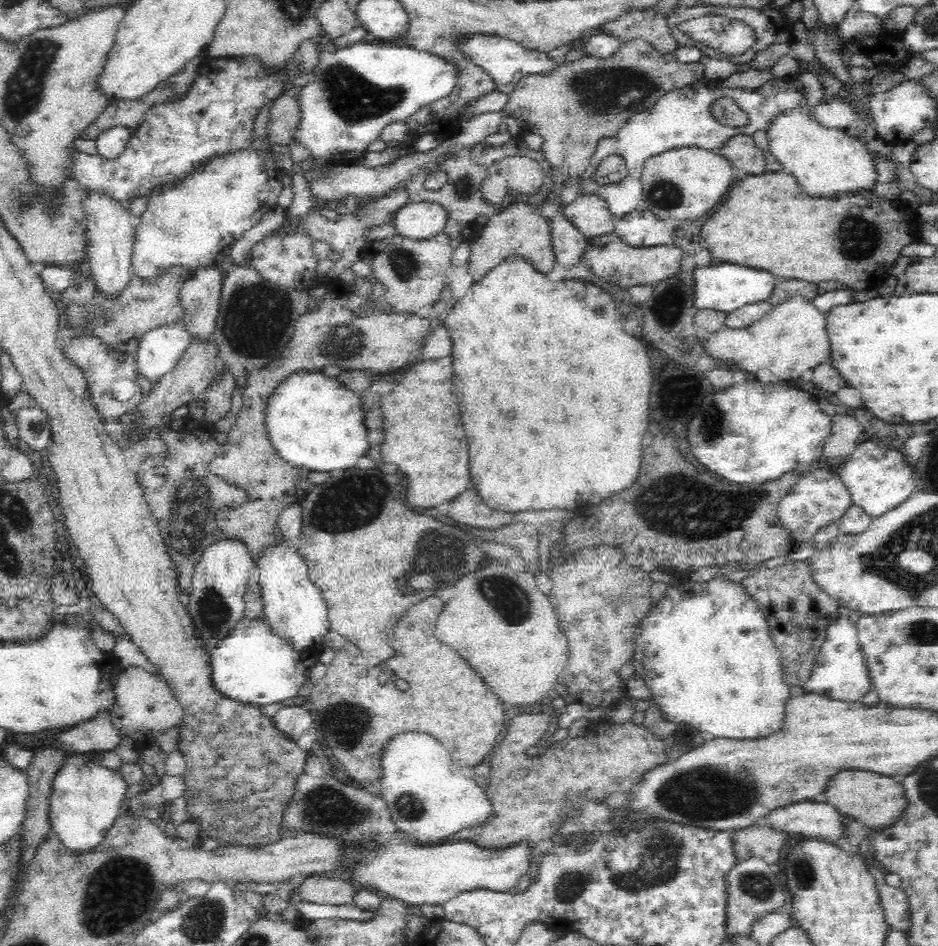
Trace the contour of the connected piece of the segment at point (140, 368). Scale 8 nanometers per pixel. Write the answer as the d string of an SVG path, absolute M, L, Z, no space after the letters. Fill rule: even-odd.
M180 322L158 326L141 337L135 357L137 374L154 384L170 372L188 346L191 336Z

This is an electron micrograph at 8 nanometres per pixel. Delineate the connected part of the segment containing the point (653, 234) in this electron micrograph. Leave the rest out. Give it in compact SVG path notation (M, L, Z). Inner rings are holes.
M643 207L628 212L615 224L613 233L626 244L633 247L668 245L672 247L672 228L670 222L656 217L656 214Z

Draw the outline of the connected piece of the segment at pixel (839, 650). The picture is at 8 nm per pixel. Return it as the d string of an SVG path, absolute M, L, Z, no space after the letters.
M838 618L834 624L826 628L826 638L820 647L820 652L814 658L812 673L802 686L805 692L826 696L840 702L858 702L870 692L872 684L856 641L854 622L850 622L848 618Z

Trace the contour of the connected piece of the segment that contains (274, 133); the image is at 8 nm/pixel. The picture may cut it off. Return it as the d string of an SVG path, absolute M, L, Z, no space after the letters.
M300 84L282 93L270 107L270 118L264 132L272 144L289 145L299 119L297 94Z

